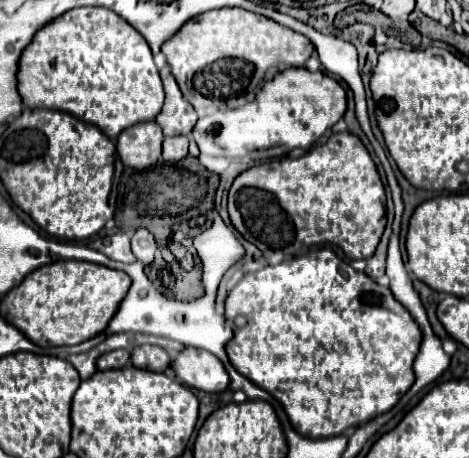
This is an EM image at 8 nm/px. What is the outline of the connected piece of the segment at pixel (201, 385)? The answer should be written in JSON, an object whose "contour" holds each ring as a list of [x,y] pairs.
{"contour":[[[184,347],[184,351],[178,353],[176,359],[172,359],[170,369],[188,387],[210,393],[220,393],[228,389],[228,373],[224,365],[218,357],[204,349]]]}

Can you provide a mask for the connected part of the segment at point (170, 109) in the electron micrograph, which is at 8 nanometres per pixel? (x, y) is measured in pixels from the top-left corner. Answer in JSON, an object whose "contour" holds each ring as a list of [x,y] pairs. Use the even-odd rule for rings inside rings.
{"contour":[[[168,65],[160,69],[160,77],[162,77],[162,83],[164,83],[166,101],[164,101],[162,111],[156,117],[158,125],[162,127],[166,137],[190,135],[192,127],[198,121],[196,109],[182,97],[182,93],[180,93],[180,89],[178,89]]]}

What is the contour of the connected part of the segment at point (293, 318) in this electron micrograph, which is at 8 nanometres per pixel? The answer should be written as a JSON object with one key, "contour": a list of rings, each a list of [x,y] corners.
{"contour":[[[322,247],[322,249],[310,251],[308,255],[302,255],[298,259],[284,261],[284,263],[278,263],[278,265],[268,265],[268,267],[256,271],[256,273],[244,275],[226,297],[224,317],[226,317],[226,321],[230,323],[230,327],[234,331],[234,337],[226,343],[226,353],[228,353],[228,359],[234,365],[234,369],[238,373],[242,373],[244,377],[248,377],[254,385],[266,389],[276,401],[280,401],[280,405],[284,407],[288,419],[292,421],[292,427],[298,433],[304,433],[304,437],[332,437],[332,435],[344,433],[350,427],[356,427],[358,423],[366,423],[366,421],[390,411],[398,403],[398,399],[414,383],[412,363],[414,363],[414,357],[416,357],[420,341],[422,341],[422,335],[420,335],[420,329],[418,329],[416,321],[394,299],[394,295],[388,287],[382,287],[376,281],[372,281],[366,273],[360,273],[360,271],[352,269],[330,247]]]}

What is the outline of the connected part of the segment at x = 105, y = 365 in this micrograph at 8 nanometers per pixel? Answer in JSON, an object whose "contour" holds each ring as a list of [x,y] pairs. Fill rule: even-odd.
{"contour":[[[118,349],[118,351],[110,351],[110,353],[100,355],[96,365],[98,365],[98,369],[112,369],[112,367],[124,367],[128,361],[130,361],[130,355],[122,349]]]}

